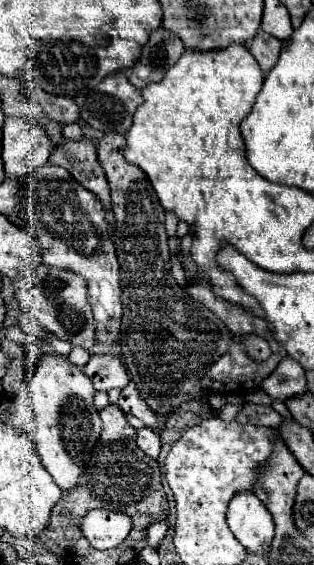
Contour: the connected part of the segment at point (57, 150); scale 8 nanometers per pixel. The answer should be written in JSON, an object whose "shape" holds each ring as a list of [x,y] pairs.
{"shape":[[[62,138],[62,142],[56,144],[52,154],[50,154],[50,164],[66,168],[76,182],[80,182],[86,190],[98,194],[98,198],[102,200],[102,204],[108,210],[106,220],[110,224],[114,222],[112,212],[110,212],[112,208],[110,208],[108,180],[106,180],[104,170],[102,170],[100,162],[98,162],[96,146],[88,138],[82,138],[82,140]]]}

